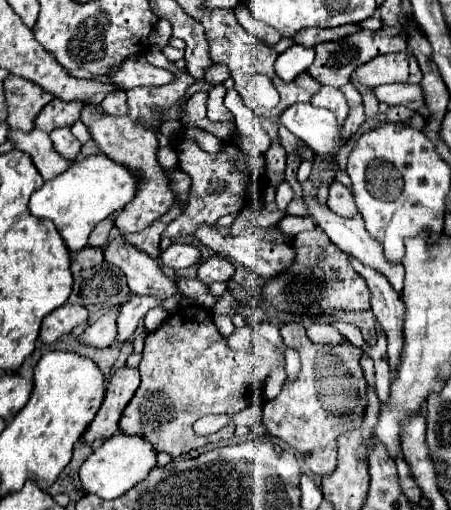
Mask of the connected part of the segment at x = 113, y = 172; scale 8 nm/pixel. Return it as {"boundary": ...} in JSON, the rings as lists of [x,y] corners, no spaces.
{"boundary":[[[105,154],[79,158],[67,172],[45,182],[43,188],[33,192],[29,200],[29,212],[37,218],[49,218],[59,230],[71,252],[79,252],[87,246],[87,236],[103,220],[113,216],[113,212],[123,210],[129,204],[137,190],[137,178],[129,168],[113,162]]]}

